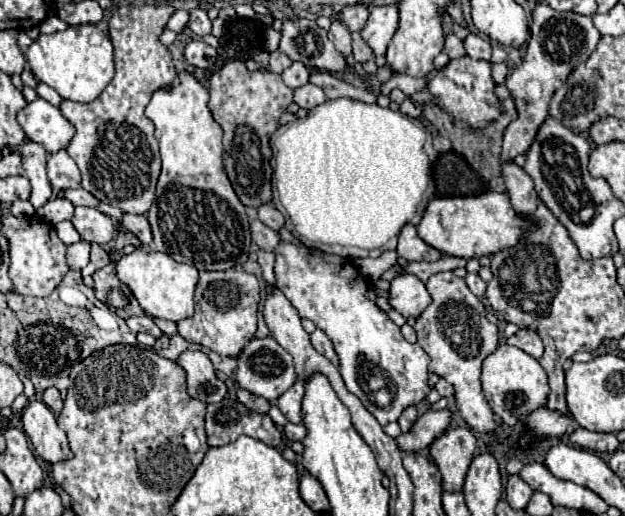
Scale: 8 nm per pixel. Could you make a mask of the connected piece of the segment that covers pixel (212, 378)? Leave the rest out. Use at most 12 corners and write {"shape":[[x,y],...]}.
{"shape":[[185,351],[177,365],[187,395],[219,403],[227,395],[207,353]]}

